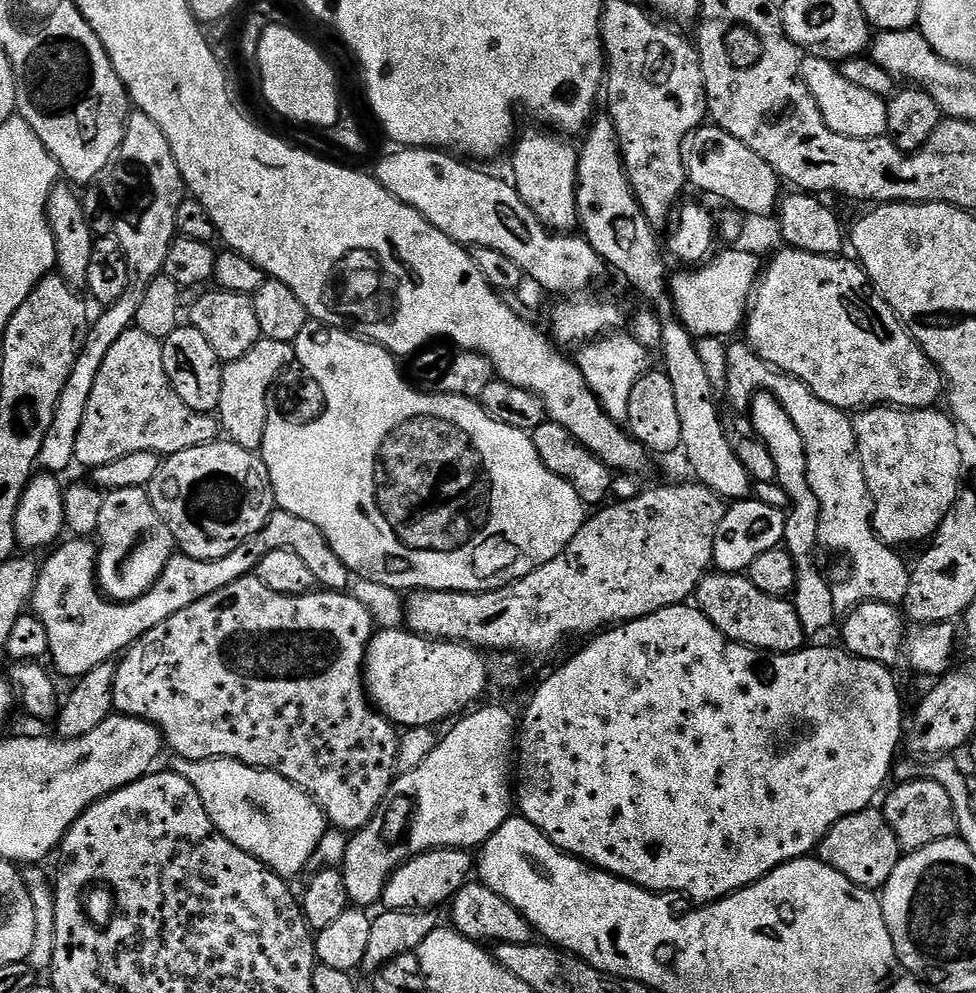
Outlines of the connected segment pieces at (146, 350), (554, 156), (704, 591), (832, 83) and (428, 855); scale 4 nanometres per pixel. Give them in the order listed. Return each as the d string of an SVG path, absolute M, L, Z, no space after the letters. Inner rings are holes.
M135 326L110 346L106 358L102 358L94 390L90 390L82 430L78 430L77 465L91 470L106 466L106 462L118 462L118 458L126 458L126 454L139 454L141 450L167 458L194 446L213 443L221 435L215 415L190 410L190 406L178 398L174 386L170 386L170 378L166 378L163 349L161 341L142 334Z
M528 128L522 135L515 141L514 144L514 151L511 153L512 156L512 176L511 179L514 181L514 187L516 189L516 193L520 195L522 198L522 202L526 202L526 206L530 206L530 210L534 210L534 214L538 219L540 219L550 230L555 230L561 234L568 234L573 231L572 227L577 227L579 218L580 218L580 211L578 210L578 206L576 205L576 166L578 163L578 148L577 145L574 143L571 144L571 139L565 138L563 135L557 134L555 131L552 130L543 130L544 132L539 132L536 128Z
M719 570L709 571L701 578L695 590L694 604L702 614L706 614L706 618L710 618L710 622L714 622L714 626L726 639L733 640L736 644L758 648L761 652L798 652L805 647L806 633L796 613L795 603L782 596L762 594L762 590L758 590L758 586L754 586L754 582L750 582L747 575Z
M805 55L800 66L800 76L806 82L810 94L814 94L822 110L822 118L826 118L826 126L830 126L830 130L846 138L863 140L887 133L888 105L885 97L870 94L870 90L862 90L862 86L854 86L854 82L846 82L833 61Z
M435 848L432 852L423 852L415 856L388 879L384 888L382 904L385 909L394 912L414 912L417 910L436 910L439 904L447 905L456 891L469 883L474 872L474 860L463 848Z

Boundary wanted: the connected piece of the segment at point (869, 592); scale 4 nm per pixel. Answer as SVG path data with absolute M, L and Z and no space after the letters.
M704 338L696 345L712 385L718 390L724 390L728 384L728 400L736 408L747 409L752 397L761 390L770 393L778 398L786 414L790 414L794 426L798 426L798 434L802 434L810 490L814 490L814 498L818 498L820 507L820 544L841 552L848 559L844 581L832 589L837 613L847 614L868 600L903 605L906 590L910 590L912 574L909 565L904 565L903 558L896 553L899 551L883 544L876 537L872 525L872 495L858 454L853 417L845 409L822 402L822 398L818 398L818 394L814 394L814 390L810 390L810 386L798 378L779 372L766 363L761 356L756 355L751 344L732 344L725 356L720 344L723 343L719 339Z

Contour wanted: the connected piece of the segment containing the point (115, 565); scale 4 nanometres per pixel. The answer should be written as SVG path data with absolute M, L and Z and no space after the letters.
M147 488L114 490L102 502L98 529L98 583L109 600L137 600L146 594L174 555L174 541L164 519L154 510Z

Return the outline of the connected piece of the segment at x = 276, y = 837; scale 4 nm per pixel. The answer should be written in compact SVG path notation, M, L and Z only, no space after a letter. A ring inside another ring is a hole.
M178 755L171 759L171 771L186 778L190 786L198 790L198 798L202 798L202 806L206 806L210 822L214 822L214 826L218 826L218 830L238 846L238 850L246 850L246 854L258 858L258 862L265 864L271 872L285 878L293 878L308 868L310 858L326 831L326 817L307 792L276 772L269 772L267 768L251 768L237 760L187 760Z

